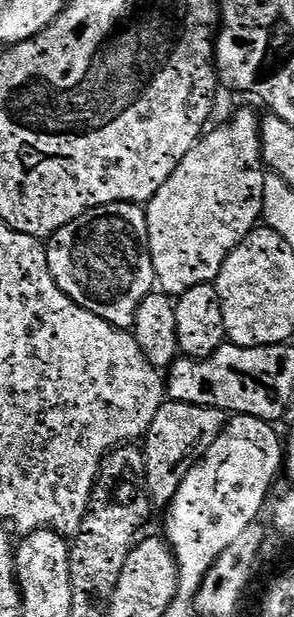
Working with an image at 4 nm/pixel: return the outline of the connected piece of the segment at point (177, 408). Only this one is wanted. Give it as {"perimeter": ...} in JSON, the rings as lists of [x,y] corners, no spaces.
{"perimeter":[[[167,399],[156,410],[156,418],[152,418],[152,426],[144,437],[144,451],[146,467],[144,469],[144,483],[146,491],[155,505],[169,505],[170,499],[180,490],[180,482],[202,455],[220,438],[228,423],[227,413],[216,410],[212,406],[196,406],[188,402]]]}

